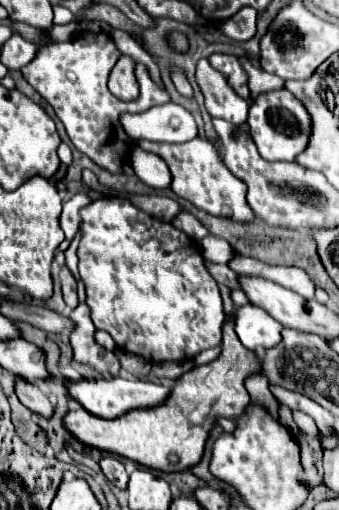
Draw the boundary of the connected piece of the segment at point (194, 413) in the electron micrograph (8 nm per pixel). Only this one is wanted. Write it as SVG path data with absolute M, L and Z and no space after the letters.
M234 320L224 322L222 332L222 352L218 360L182 374L162 404L144 410L136 408L112 420L96 418L78 406L76 410L66 412L64 428L88 448L130 458L152 470L182 472L192 468L202 458L204 442L216 418L238 418L246 410L250 404L250 394L244 382L248 376L260 370L258 356L238 342L238 336L234 334Z

